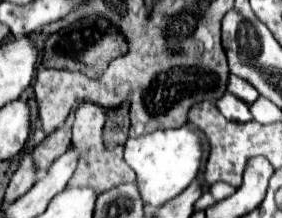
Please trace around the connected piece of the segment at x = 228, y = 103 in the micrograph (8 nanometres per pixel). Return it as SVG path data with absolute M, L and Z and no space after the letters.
M229 92L219 98L215 102L215 106L219 108L219 112L227 118L227 120L233 120L233 122L251 122L253 116L251 116L251 110L249 110L249 104L239 100L237 96L231 96Z

